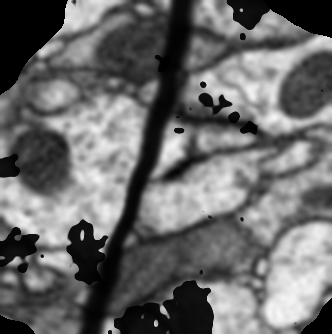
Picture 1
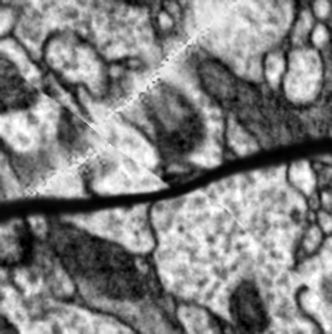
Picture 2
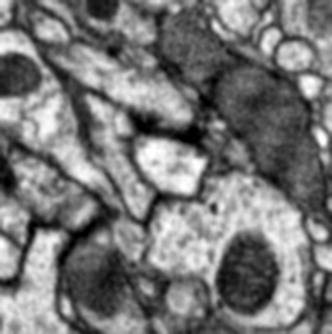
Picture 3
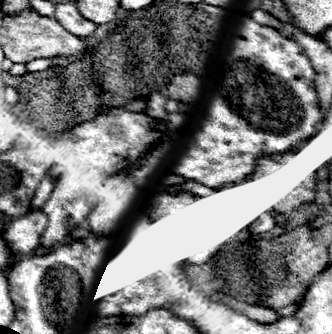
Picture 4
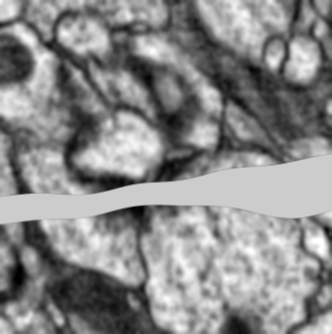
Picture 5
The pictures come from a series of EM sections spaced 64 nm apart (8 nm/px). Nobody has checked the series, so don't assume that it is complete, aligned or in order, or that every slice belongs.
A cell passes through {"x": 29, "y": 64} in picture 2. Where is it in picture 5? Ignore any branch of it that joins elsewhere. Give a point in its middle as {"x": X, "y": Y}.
{"x": 8, "y": 67}

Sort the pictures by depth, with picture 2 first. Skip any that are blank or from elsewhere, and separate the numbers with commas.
2, 5, 1, 4, 3

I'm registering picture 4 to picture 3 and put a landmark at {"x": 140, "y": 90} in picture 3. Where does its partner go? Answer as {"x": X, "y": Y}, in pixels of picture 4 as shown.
{"x": 87, "y": 159}

